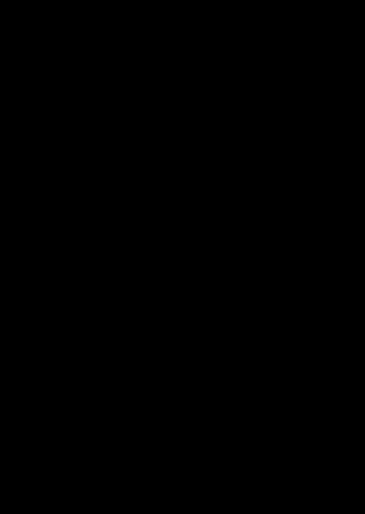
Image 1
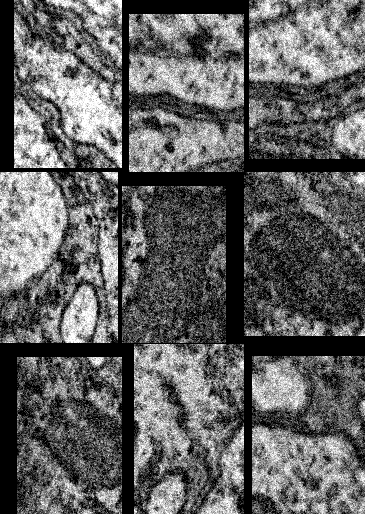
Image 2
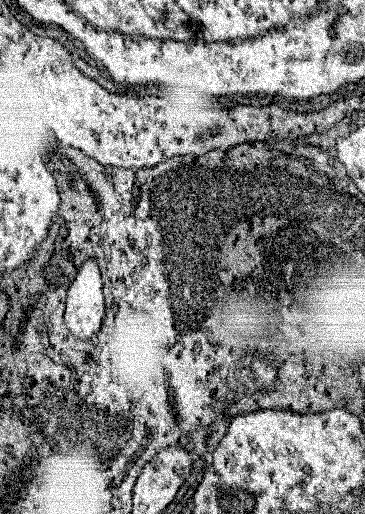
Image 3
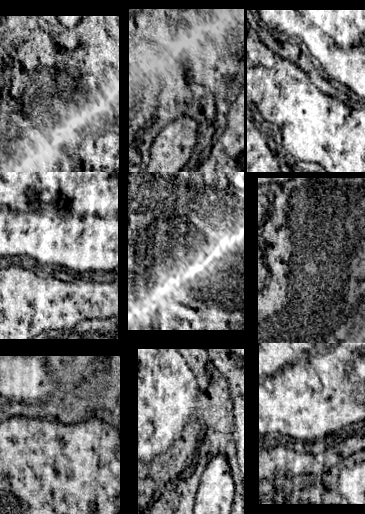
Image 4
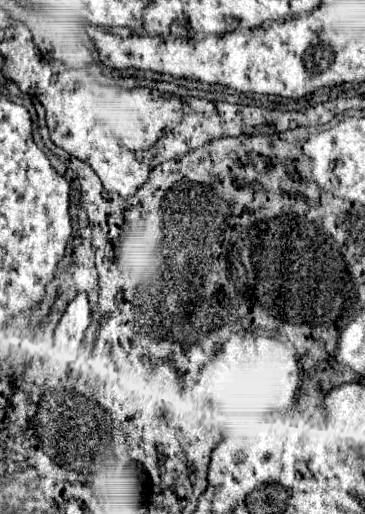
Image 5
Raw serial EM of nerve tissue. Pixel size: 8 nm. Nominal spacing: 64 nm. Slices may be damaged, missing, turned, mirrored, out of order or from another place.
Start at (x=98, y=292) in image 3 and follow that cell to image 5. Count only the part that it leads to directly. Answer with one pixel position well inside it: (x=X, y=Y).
(x=68, y=336)

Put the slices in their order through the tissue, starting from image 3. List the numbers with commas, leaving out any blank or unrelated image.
3, 4, 2, 5

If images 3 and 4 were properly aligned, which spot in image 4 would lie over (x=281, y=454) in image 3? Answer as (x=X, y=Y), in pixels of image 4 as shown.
(x=43, y=460)

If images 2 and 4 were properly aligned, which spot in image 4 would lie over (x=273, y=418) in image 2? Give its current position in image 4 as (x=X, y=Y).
(x=27, y=411)

